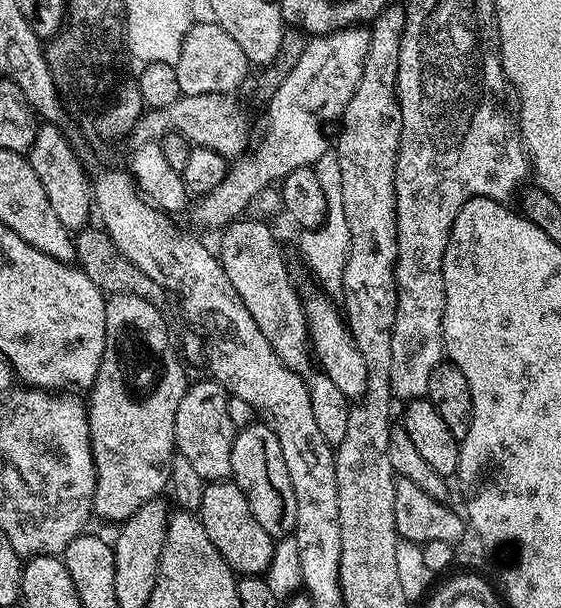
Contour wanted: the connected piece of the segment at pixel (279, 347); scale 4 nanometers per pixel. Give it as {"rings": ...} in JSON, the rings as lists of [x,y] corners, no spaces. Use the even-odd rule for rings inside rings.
{"rings":[[[247,217],[234,220],[229,227],[221,232],[222,248],[217,248],[216,254],[222,261],[224,273],[228,273],[228,281],[232,281],[232,289],[244,301],[244,309],[252,313],[252,321],[260,328],[260,333],[264,333],[268,345],[272,345],[272,350],[276,352],[276,357],[288,365],[297,375],[305,377],[306,385],[310,389],[310,400],[312,401],[312,413],[316,417],[316,425],[320,428],[320,433],[324,433],[326,440],[331,445],[336,445],[344,441],[344,433],[348,430],[348,413],[350,412],[351,400],[340,390],[336,389],[336,384],[322,373],[321,370],[314,369],[309,375],[310,363],[312,364],[312,351],[309,335],[309,325],[306,323],[306,309],[304,299],[298,296],[298,291],[294,288],[294,283],[290,280],[290,271],[286,268],[286,259],[282,256],[282,251],[278,248],[278,239],[274,236],[274,231],[270,228],[269,222],[260,222]]]}

